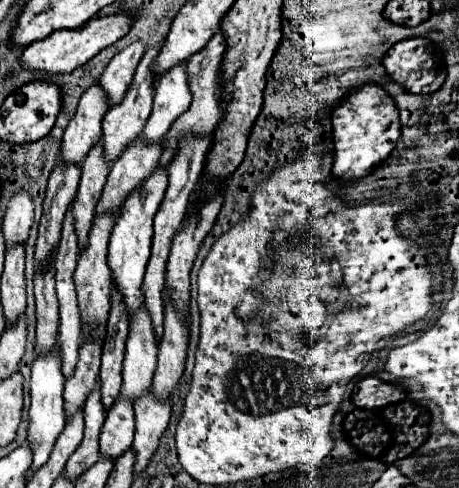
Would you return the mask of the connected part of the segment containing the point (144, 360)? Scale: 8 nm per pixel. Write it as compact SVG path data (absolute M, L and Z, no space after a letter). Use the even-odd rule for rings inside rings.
M143 303L135 313L131 313L131 321L129 321L121 395L127 393L129 397L137 399L139 393L145 393L151 387L153 371L157 365L155 345L157 345L157 337L155 337L153 321Z

